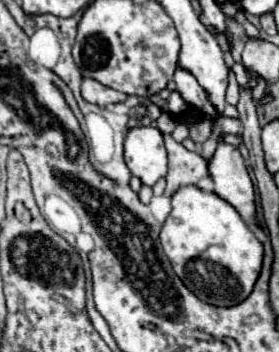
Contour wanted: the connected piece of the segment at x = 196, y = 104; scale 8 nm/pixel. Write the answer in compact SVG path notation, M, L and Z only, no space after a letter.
M177 69L173 81L175 81L175 89L181 93L181 97L185 99L185 103L189 103L191 109L199 111L205 117L215 117L215 109L211 107L211 103L205 97L205 91L199 87L197 79L191 73Z

